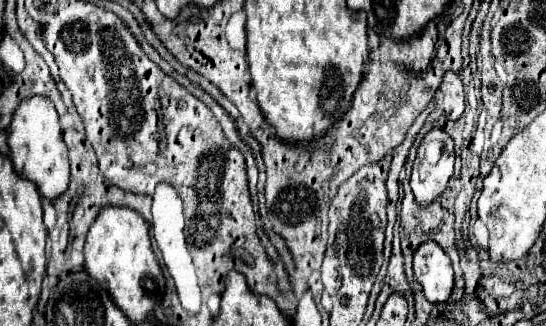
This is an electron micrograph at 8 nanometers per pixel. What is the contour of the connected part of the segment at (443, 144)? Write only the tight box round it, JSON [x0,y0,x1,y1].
[410,128,454,206]

